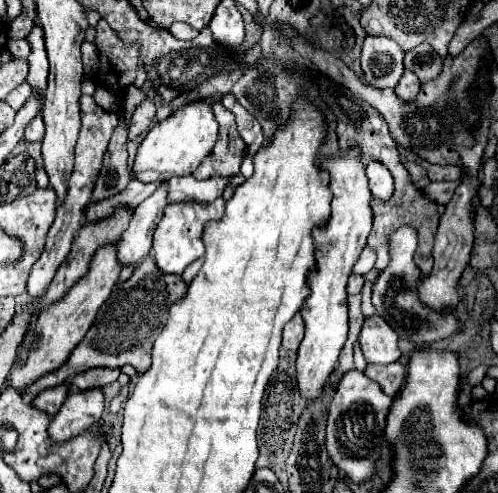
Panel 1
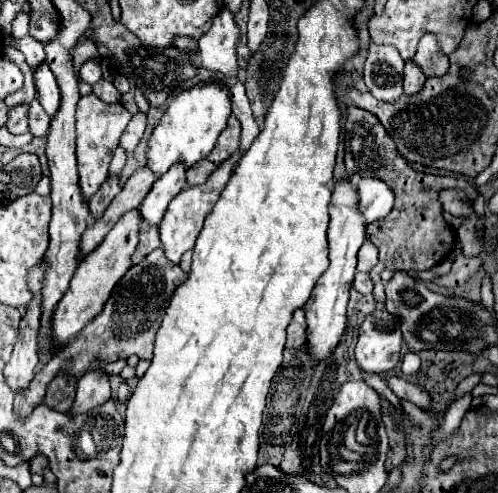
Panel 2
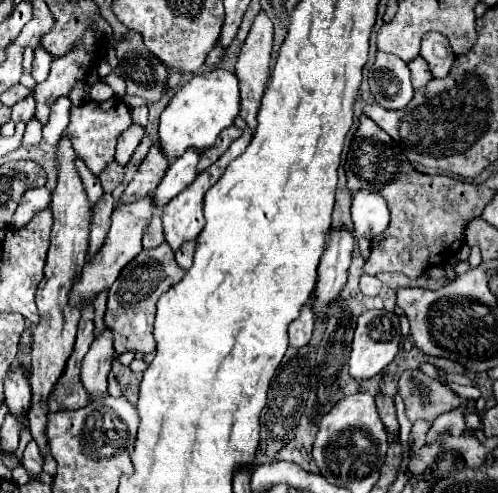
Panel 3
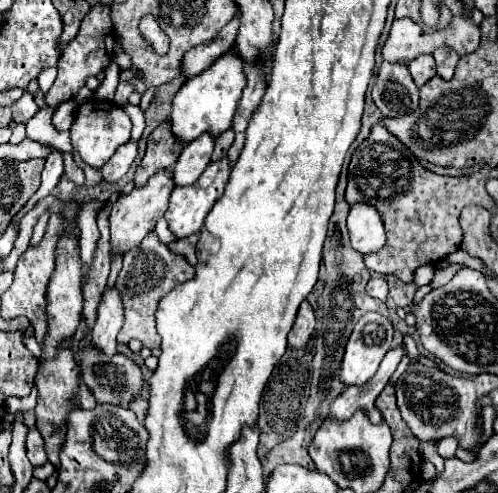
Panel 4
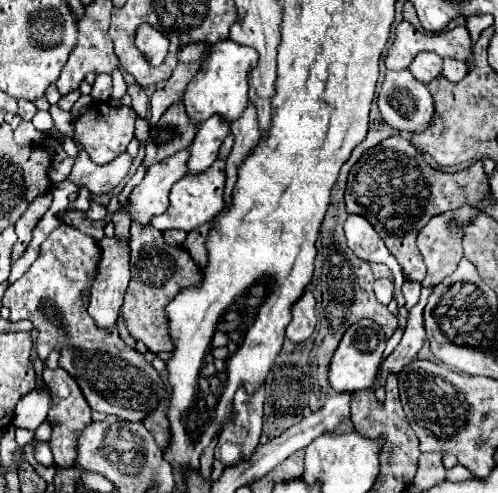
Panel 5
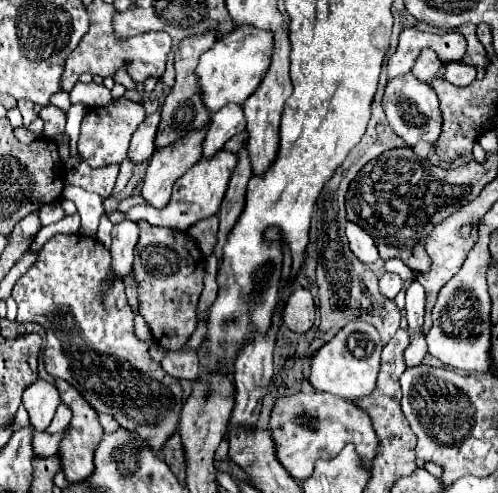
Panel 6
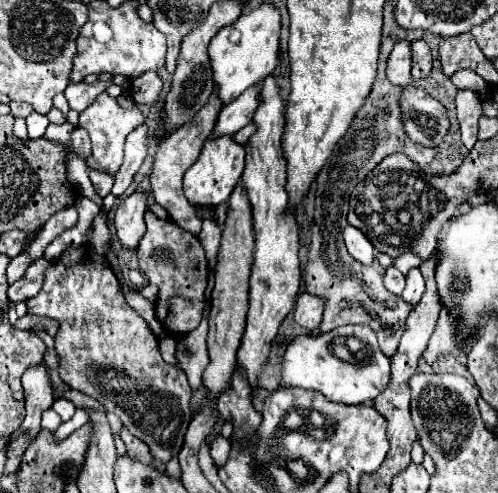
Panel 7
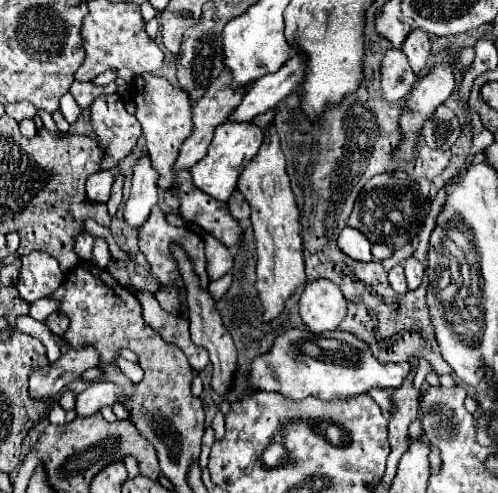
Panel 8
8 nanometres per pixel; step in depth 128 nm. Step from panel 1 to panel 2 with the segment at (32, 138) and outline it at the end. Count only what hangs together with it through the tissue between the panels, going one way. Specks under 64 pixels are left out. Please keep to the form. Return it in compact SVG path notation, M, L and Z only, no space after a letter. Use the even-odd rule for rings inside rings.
M36 98L30 102L30 114L28 114L28 118L30 118L30 132L34 136L46 136L48 128L50 128L50 118L46 116L44 108L40 108L38 102L40 100L36 100Z

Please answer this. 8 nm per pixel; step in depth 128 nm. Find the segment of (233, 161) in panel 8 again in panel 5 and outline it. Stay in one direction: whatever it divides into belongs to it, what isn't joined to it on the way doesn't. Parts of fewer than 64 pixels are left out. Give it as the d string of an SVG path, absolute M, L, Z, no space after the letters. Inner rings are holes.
M218 158L206 172L188 174L188 176L180 178L180 180L172 186L168 210L166 210L164 214L160 214L160 216L154 216L150 224L152 224L154 228L162 230L162 232L164 232L164 230L170 230L170 228L178 228L178 230L190 232L190 230L198 228L200 224L214 220L214 218L224 210L224 200L222 200L224 180L226 180L224 164L226 164L226 162ZM90 200L90 208L86 210L86 216L88 216L90 220L104 220L104 218L108 216L108 210L106 210L104 206L100 206L98 202Z

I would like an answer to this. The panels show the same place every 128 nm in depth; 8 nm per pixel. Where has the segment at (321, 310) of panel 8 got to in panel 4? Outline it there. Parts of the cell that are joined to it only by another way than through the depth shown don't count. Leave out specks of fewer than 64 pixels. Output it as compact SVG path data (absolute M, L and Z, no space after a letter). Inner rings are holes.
M304 300L300 304L300 310L298 310L298 316L296 316L296 322L288 334L288 344L294 346L294 348L302 348L306 346L306 342L310 340L312 332L314 332L314 326L316 326L316 318L314 318L314 310L310 306L308 300Z

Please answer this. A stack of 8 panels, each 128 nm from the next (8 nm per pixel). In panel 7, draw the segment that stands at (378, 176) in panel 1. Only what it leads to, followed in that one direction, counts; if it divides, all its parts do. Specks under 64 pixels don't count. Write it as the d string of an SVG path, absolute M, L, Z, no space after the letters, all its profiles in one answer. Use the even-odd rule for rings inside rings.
M346 226L344 228L344 242L346 242L346 248L352 258L356 258L362 264L372 264L374 246L366 236L362 236L362 232L358 232L352 226Z

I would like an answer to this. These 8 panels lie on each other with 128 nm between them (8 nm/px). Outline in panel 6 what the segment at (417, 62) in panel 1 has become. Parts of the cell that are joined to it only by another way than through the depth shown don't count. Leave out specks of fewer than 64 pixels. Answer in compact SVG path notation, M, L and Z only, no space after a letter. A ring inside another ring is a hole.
M452 62L444 68L444 78L456 86L468 86L472 80L476 80L476 68Z

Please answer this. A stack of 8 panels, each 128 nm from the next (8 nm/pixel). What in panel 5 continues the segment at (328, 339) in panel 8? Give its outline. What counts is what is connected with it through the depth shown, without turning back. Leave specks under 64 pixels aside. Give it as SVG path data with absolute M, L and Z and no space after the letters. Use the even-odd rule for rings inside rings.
M360 320L356 324L352 324L346 330L346 334L342 336L342 340L340 340L336 352L332 354L330 364L328 364L328 382L330 382L332 390L354 392L354 390L372 388L378 364L380 364L382 354L384 354L384 346L386 346L386 338L376 322Z

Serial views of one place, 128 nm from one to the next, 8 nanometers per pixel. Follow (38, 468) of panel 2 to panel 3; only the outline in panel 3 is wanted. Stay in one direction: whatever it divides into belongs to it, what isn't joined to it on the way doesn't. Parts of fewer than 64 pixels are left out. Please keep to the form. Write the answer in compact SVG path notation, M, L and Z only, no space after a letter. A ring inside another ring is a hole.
M62 138L58 144L58 186L52 192L52 214L54 214L54 226L52 226L52 244L46 258L44 278L36 292L36 306L40 310L40 324L34 328L34 344L30 352L30 388L32 388L32 402L28 410L28 428L32 438L36 440L42 456L44 456L44 472L50 476L56 474L56 460L48 452L48 436L44 438L44 428L48 420L48 396L52 388L56 386L56 380L60 380L60 372L64 370L64 364L68 362L68 356L72 354L72 344L76 340L78 320L80 320L80 308L72 308L68 304L68 292L72 292L72 284L76 284L76 276L80 276L80 268L86 264L86 252L88 252L88 234L90 234L90 202L86 198L82 180L74 168L74 150L68 138Z

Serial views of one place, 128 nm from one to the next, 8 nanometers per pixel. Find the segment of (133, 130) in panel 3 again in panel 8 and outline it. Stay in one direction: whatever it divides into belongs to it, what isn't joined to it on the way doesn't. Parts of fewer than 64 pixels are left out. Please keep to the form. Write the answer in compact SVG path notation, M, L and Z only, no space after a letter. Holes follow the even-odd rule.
M102 170L92 174L86 180L86 194L92 202L106 202L110 198L110 188L112 188L114 176L110 170Z

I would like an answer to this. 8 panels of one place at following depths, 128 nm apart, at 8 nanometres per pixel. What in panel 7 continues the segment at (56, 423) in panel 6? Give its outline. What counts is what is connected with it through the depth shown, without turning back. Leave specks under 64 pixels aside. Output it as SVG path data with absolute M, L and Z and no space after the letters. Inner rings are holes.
M58 398L54 404L52 404L52 408L60 414L60 418L62 420L68 420L68 418L72 418L72 414L74 414L74 404L70 402L70 400L66 400L66 398Z

